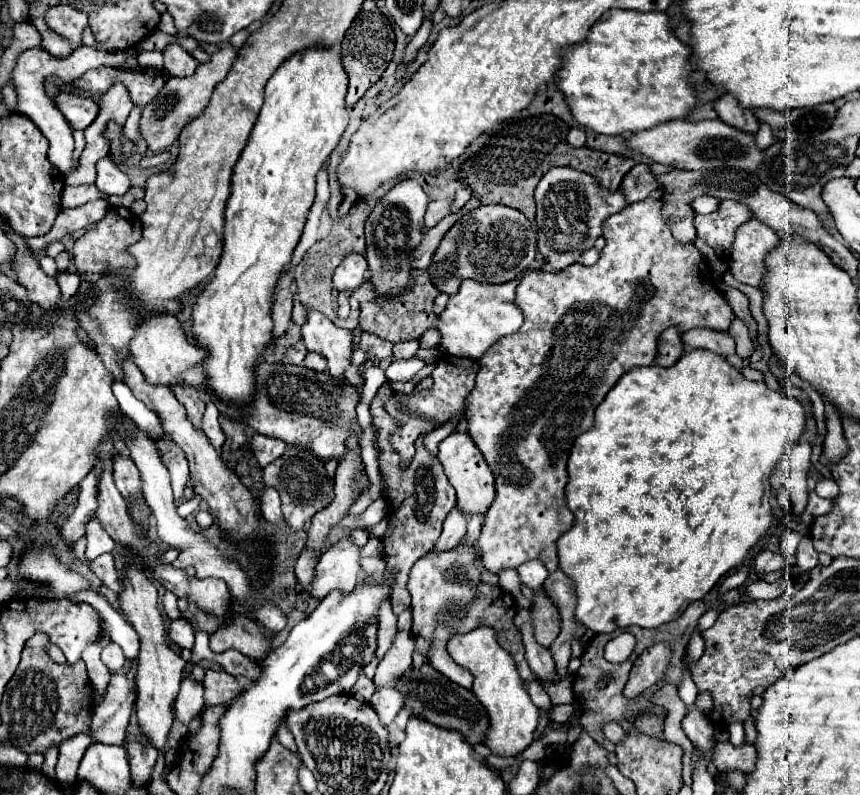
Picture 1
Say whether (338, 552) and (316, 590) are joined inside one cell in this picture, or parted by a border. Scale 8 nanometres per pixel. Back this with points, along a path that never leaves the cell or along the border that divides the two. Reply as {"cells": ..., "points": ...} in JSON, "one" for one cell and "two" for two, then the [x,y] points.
{"cells":"one","points":[[337,570]]}

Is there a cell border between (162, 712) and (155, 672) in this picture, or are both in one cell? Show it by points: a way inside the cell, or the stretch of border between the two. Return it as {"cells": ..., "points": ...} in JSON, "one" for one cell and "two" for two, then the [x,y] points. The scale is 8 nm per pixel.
{"cells":"one","points":[[157,693]]}

